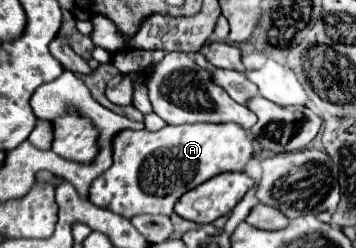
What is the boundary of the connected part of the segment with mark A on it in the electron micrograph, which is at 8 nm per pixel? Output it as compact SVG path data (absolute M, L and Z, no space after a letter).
M237 123L165 125L161 131L125 129L115 137L111 169L93 181L89 189L89 201L127 219L139 213L171 215L175 201L183 193L219 173L243 171L245 163L251 159L251 153L253 141Z

